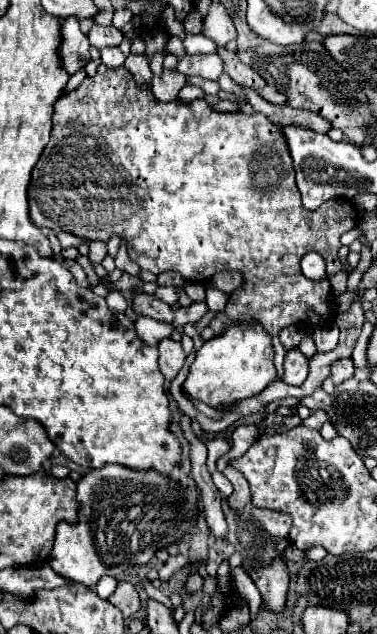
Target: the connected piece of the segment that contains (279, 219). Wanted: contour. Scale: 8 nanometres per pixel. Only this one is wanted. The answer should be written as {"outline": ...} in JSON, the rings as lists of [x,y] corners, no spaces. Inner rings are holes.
{"outline":[[[99,66],[97,74],[93,78],[85,78],[81,86],[69,94],[63,94],[55,104],[53,104],[53,130],[51,130],[51,140],[45,146],[39,162],[33,168],[31,174],[31,186],[29,186],[29,214],[35,226],[45,226],[53,230],[65,230],[75,236],[81,236],[85,240],[109,240],[113,234],[119,234],[121,238],[127,238],[127,250],[131,260],[135,260],[141,270],[149,270],[153,274],[161,274],[165,270],[175,270],[181,272],[185,280],[191,282],[207,282],[215,272],[223,270],[235,270],[243,276],[243,284],[229,296],[229,308],[225,308],[225,314],[231,322],[249,322],[249,318],[257,318],[261,326],[265,328],[267,334],[277,336],[281,328],[293,326],[293,324],[307,324],[309,312],[315,312],[321,318],[321,324],[333,322],[335,320],[335,308],[331,300],[331,284],[329,278],[341,270],[341,260],[337,256],[341,248],[341,234],[357,226],[357,212],[353,204],[345,198],[333,198],[325,202],[319,210],[309,212],[301,206],[299,190],[295,184],[293,176],[293,166],[291,166],[291,156],[285,144],[283,134],[279,134],[277,126],[269,122],[263,114],[245,114],[245,112],[217,112],[213,110],[205,100],[193,100],[189,106],[183,104],[181,100],[173,102],[159,102],[151,88],[137,86],[131,72],[121,68],[107,68]],[[307,252],[319,252],[325,262],[327,262],[327,278],[325,280],[309,280],[301,272],[301,258]]]}

